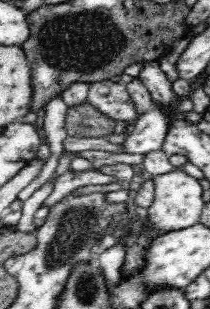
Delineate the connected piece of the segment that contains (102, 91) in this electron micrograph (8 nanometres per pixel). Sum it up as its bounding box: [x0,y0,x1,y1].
[88,79,143,122]

